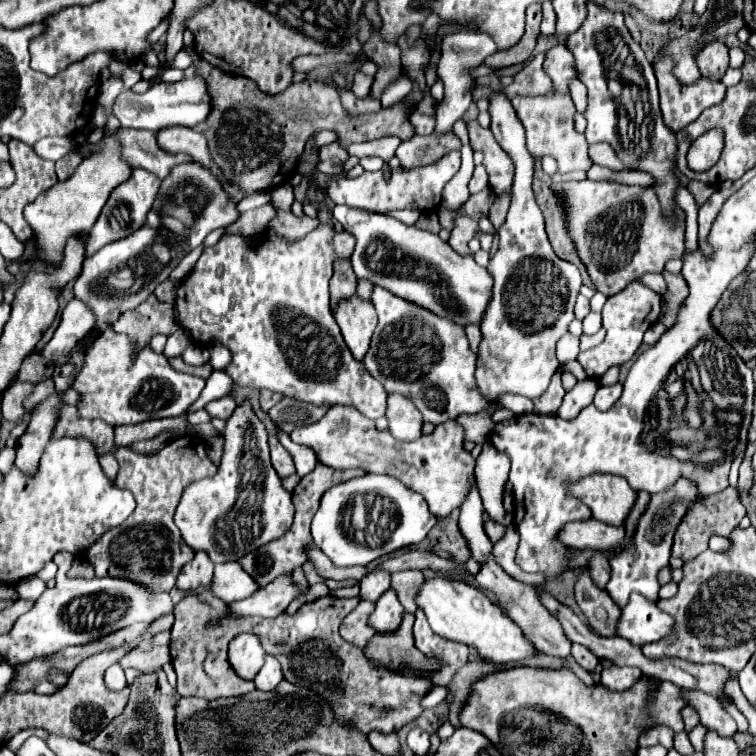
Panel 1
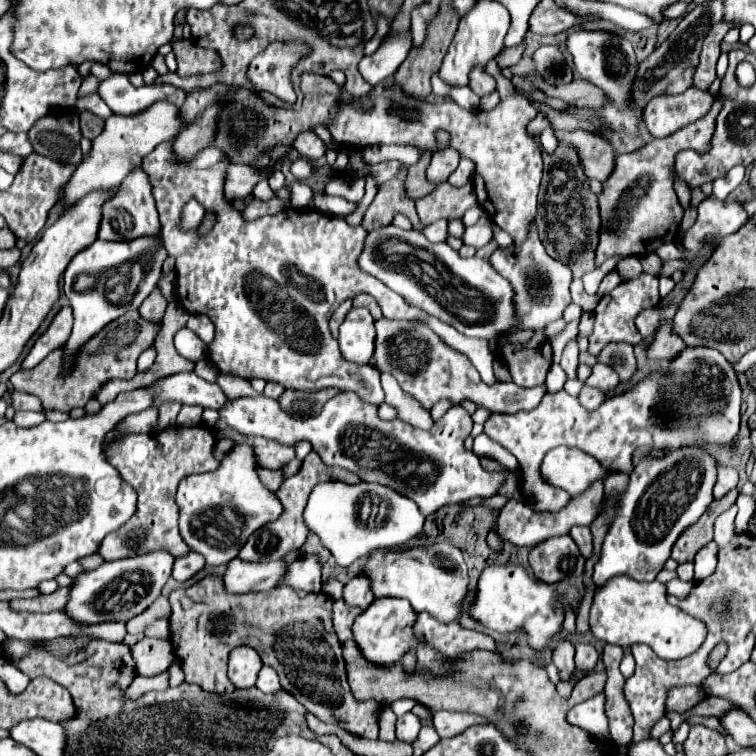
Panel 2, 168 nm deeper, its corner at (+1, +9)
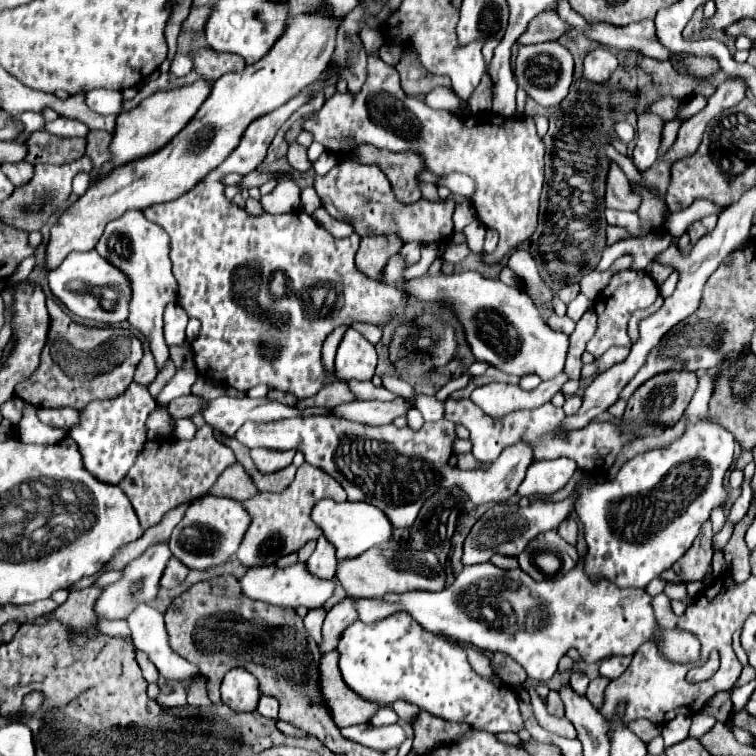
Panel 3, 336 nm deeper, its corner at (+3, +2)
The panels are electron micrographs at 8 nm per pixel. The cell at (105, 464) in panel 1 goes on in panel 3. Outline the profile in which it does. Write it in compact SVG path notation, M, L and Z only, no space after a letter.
M155 408L146 421L147 438L167 438L173 432L173 424L171 424L171 416L167 412L167 408Z

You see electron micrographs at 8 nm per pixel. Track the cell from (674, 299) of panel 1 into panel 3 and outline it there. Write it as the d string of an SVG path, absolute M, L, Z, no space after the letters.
M669 370L663 374L655 374L645 384L641 384L639 390L635 390L631 394L629 404L625 408L625 414L623 414L623 420L625 422L643 422L647 418L647 420L657 420L657 422L663 422L667 426L673 426L683 416L689 400L693 398L695 388L697 388L695 372Z

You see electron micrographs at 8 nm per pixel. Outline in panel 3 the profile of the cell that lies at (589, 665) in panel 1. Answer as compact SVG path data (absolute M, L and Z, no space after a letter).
M571 672L571 688L579 694L585 694L587 686L589 686L589 678L583 674L583 672Z

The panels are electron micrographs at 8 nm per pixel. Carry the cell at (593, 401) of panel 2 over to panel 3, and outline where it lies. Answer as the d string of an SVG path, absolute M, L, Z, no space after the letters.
M573 394L573 396L569 396L569 398L567 398L567 402L565 402L563 410L565 410L565 414L567 414L567 416L573 416L573 414L577 414L577 412L579 412L581 404L583 404L581 394Z

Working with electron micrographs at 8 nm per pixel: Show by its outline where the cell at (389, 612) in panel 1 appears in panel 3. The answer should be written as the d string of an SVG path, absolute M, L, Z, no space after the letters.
M405 612L391 614L373 624L353 622L343 630L337 650L341 654L339 668L345 684L367 700L391 704L403 698L449 722L467 722L491 734L517 732L523 728L517 698L509 686L495 686L475 674L461 648L423 630L423 626Z

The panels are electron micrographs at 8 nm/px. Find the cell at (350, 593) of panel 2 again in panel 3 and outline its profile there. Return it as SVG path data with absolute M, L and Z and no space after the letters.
M345 596L341 602L337 602L325 618L323 624L323 642L319 644L323 652L331 652L337 648L337 638L339 634L357 620L357 608L355 608L355 598Z

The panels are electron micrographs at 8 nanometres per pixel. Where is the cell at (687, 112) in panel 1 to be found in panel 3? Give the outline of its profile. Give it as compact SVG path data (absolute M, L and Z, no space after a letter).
M643 112L637 118L637 142L635 142L635 150L631 156L637 170L645 170L645 166L651 166L657 160L663 124L665 124L663 118L651 112Z

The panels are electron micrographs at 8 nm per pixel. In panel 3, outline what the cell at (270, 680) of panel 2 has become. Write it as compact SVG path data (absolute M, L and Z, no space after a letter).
M263 694L263 696L259 698L259 706L257 706L257 710L259 710L263 716L267 716L267 718L277 718L279 702L277 702L275 696L267 696L267 694Z

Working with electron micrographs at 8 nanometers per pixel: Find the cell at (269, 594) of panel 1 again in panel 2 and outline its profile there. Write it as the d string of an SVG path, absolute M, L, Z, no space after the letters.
M303 555L289 565L283 585L293 587L295 591L319 593L321 591L321 559L319 555Z

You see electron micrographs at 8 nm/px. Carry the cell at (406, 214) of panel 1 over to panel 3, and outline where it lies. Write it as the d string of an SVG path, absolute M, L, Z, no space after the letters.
M305 188L301 192L301 204L303 204L303 210L307 214L313 214L317 208L321 208L321 200L319 200L315 188Z

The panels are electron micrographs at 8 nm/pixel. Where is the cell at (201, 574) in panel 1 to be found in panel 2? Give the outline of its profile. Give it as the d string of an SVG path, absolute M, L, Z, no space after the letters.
M189 551L189 555L183 555L183 557L175 559L175 563L173 563L173 579L183 583L183 581L191 579L197 571L201 571L203 565L205 565L205 559L199 553Z

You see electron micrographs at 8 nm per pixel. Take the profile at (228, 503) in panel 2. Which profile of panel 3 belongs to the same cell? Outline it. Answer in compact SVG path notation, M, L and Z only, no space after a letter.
M213 494L199 496L189 502L183 520L173 528L169 548L173 556L179 558L189 568L209 570L213 566L223 566L241 546L251 520L253 516L247 512L245 506L241 506L239 500Z

